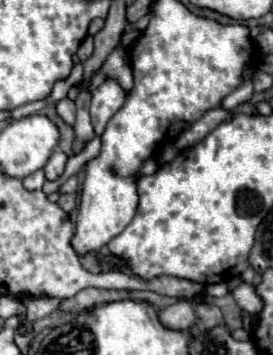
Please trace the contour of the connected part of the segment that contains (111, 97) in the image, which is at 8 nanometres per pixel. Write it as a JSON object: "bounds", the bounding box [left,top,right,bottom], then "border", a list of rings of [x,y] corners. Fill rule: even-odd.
{"bounds":[91,78,127,134],"border":[[[107,78],[97,90],[91,92],[91,122],[97,134],[103,134],[107,122],[123,108],[127,92],[115,78]]]}

